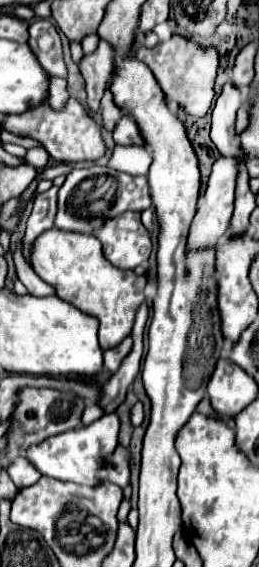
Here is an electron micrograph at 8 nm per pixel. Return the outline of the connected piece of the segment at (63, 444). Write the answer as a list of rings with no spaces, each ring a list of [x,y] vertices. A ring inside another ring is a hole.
[[[106,413],[86,427],[78,427],[78,429],[48,437],[40,445],[32,445],[26,451],[20,451],[20,457],[28,459],[46,477],[98,487],[100,485],[98,465],[102,465],[102,457],[106,457],[106,453],[110,453],[114,445],[118,445],[118,417],[116,413]],[[98,449],[100,449],[100,463],[98,463]]]

